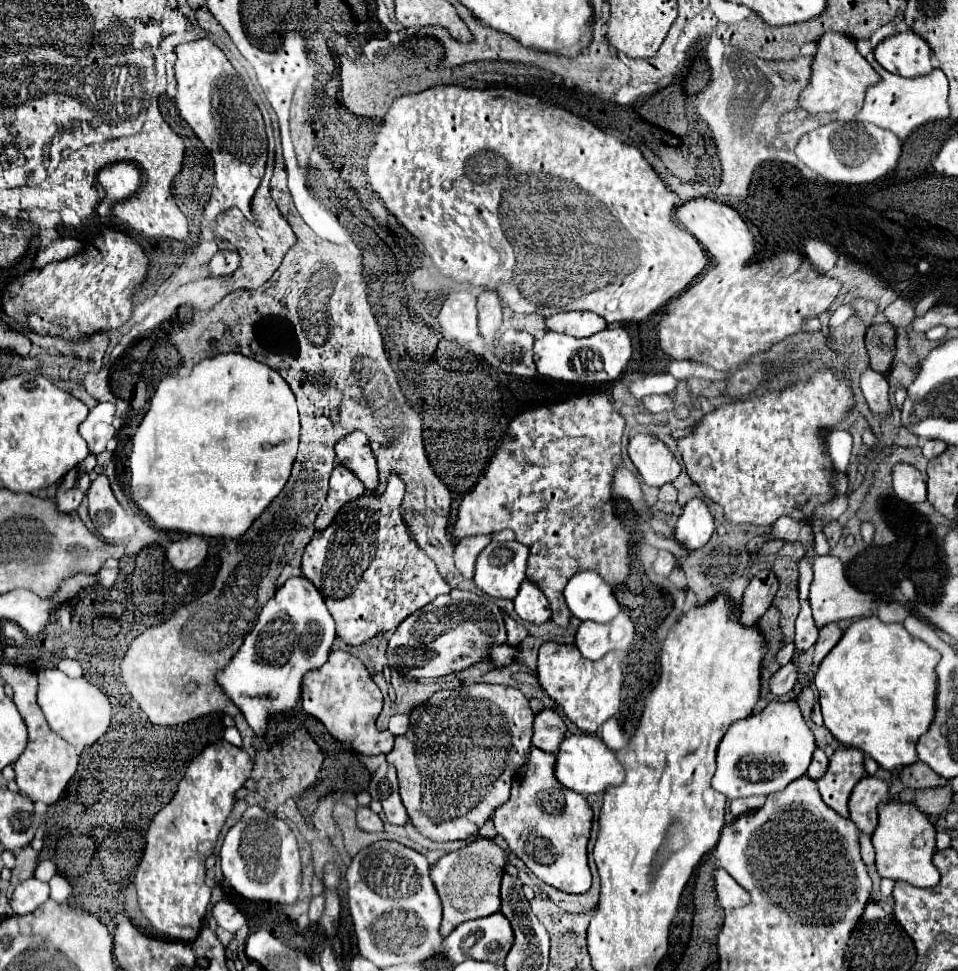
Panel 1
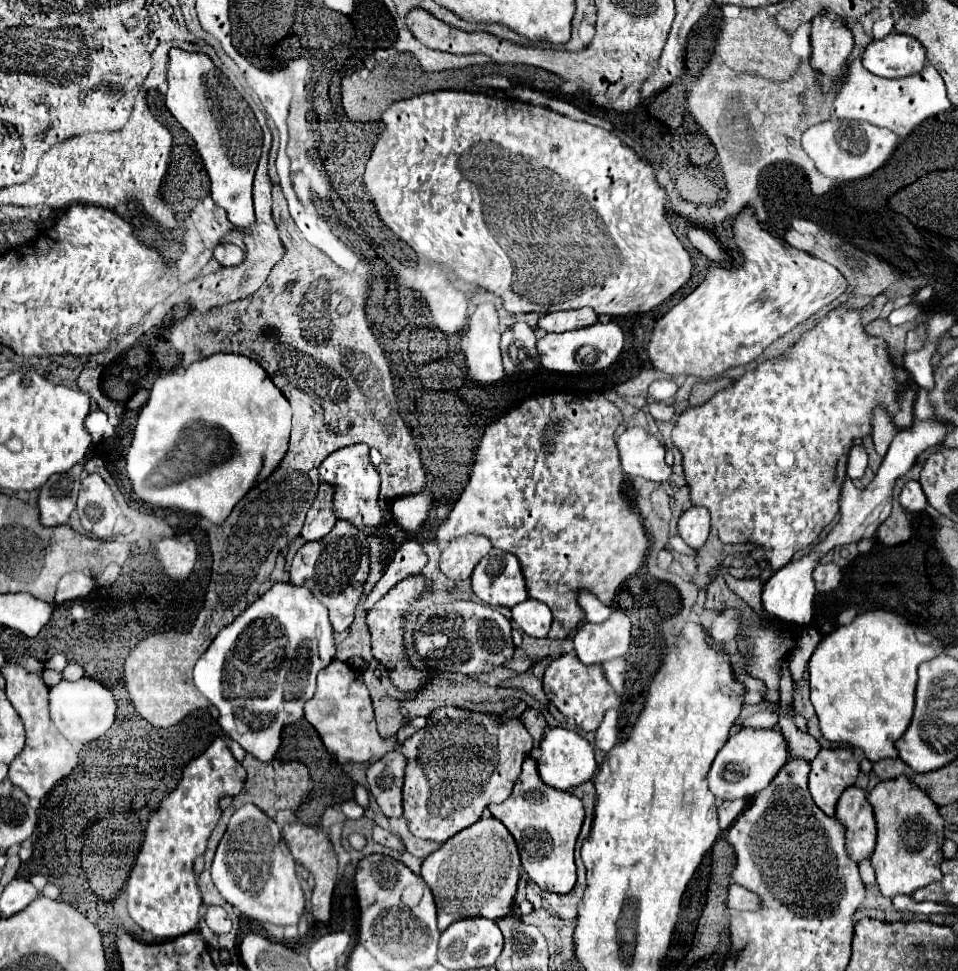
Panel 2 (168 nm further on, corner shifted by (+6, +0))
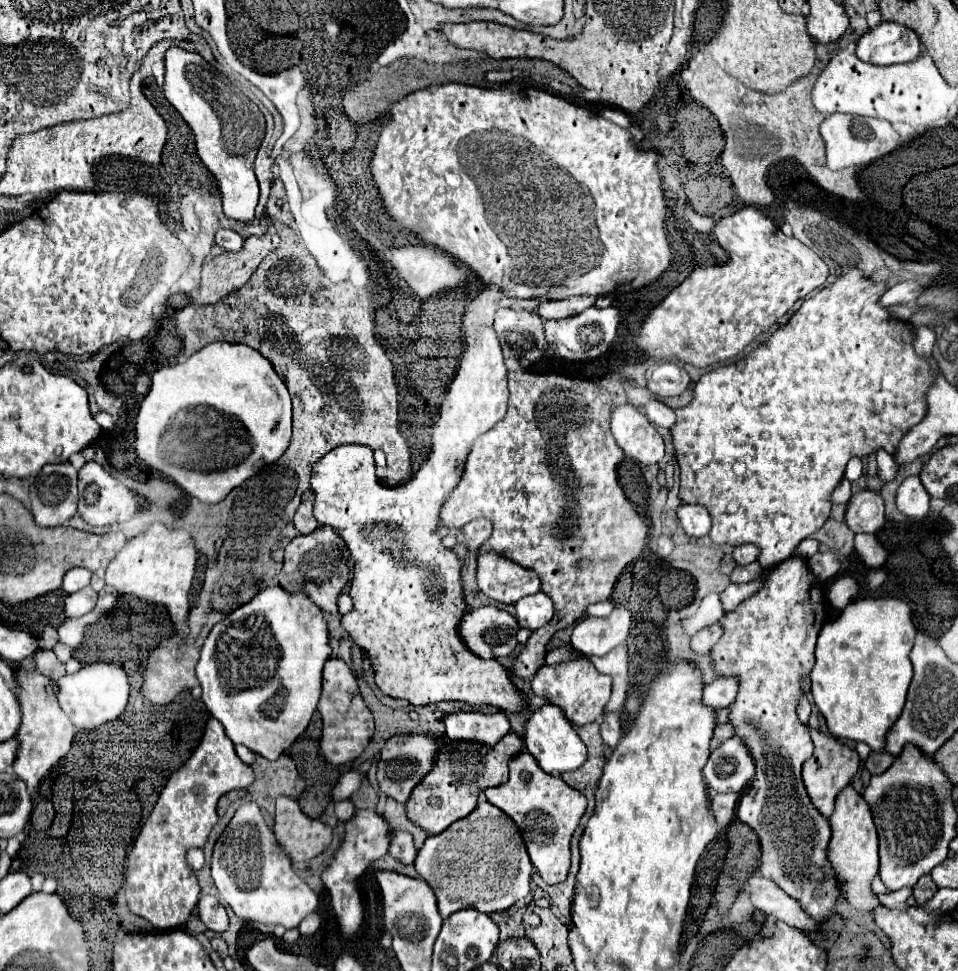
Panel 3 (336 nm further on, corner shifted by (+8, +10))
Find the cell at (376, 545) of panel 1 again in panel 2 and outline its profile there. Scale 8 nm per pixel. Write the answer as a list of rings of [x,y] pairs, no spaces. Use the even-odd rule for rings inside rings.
[[[336,522],[328,536],[316,542],[306,542],[294,556],[290,566],[290,584],[306,586],[328,610],[334,632],[350,628],[354,618],[354,608],[362,594],[362,584],[368,576],[368,544],[364,532],[356,530],[348,522]]]

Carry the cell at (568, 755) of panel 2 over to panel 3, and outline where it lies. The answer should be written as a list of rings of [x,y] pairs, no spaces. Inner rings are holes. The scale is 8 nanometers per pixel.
[[[552,704],[542,706],[530,716],[524,732],[524,744],[528,752],[538,760],[540,768],[554,776],[568,770],[576,770],[586,762],[586,744],[580,740],[580,736],[576,734],[572,724],[566,720],[566,716],[560,712],[560,708]]]

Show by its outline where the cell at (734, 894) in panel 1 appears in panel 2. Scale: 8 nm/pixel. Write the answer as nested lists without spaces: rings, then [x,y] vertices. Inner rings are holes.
[[[732,884],[728,890],[728,906],[732,910],[760,910],[762,902],[754,892],[750,892],[738,884]]]

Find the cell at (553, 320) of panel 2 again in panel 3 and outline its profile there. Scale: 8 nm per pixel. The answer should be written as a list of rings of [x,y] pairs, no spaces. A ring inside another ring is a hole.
[[[572,296],[564,300],[548,300],[538,306],[538,314],[544,320],[562,320],[580,314],[582,310],[594,306],[596,296]]]

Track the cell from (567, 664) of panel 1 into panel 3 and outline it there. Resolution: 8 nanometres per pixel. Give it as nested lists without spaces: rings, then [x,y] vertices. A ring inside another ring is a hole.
[[[580,654],[578,658],[574,658],[570,662],[560,662],[560,664],[552,664],[552,666],[544,664],[532,678],[534,694],[544,696],[550,704],[558,706],[570,722],[580,724],[580,726],[590,724],[602,716],[602,712],[610,700],[610,688],[612,688],[610,676],[596,672],[594,664],[590,664],[590,660],[584,658],[584,654]]]

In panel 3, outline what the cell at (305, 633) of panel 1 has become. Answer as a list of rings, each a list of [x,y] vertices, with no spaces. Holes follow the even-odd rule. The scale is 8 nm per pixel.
[[[270,586],[214,624],[202,646],[202,654],[196,664],[196,678],[202,686],[202,700],[206,708],[220,720],[226,736],[234,744],[242,744],[266,760],[276,760],[306,730],[320,698],[322,666],[328,658],[328,624],[322,608],[316,606],[304,592],[292,594],[280,586]]]

